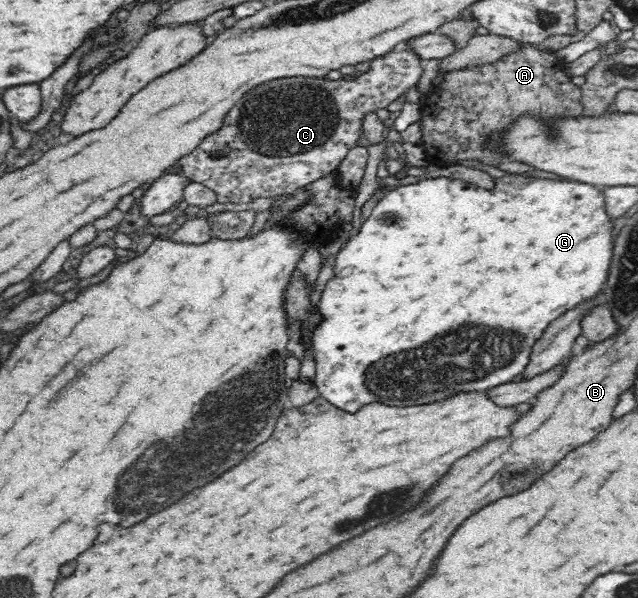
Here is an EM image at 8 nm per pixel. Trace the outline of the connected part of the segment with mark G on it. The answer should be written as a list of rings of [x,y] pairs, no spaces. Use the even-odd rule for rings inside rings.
[[[522,175],[500,177],[496,179],[496,187],[490,191],[446,177],[426,178],[414,184],[390,188],[362,223],[358,233],[347,239],[344,249],[337,251],[334,277],[322,291],[322,299],[317,307],[322,321],[313,329],[311,339],[316,363],[312,384],[319,395],[338,409],[356,413],[362,405],[374,401],[394,407],[424,405],[460,392],[486,391],[490,387],[510,382],[514,375],[524,371],[534,344],[548,325],[564,312],[578,307],[582,301],[598,295],[603,288],[615,242],[615,237],[612,237],[612,221],[607,216],[604,203],[603,192],[592,185],[576,181],[532,179]]]

